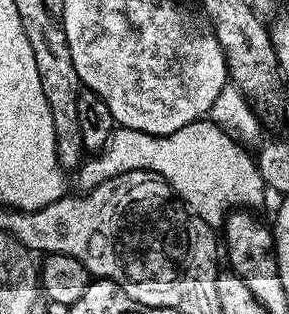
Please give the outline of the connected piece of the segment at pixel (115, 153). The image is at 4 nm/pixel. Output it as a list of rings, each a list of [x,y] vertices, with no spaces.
[[[206,118],[194,120],[167,136],[115,127],[110,143],[93,158],[87,159],[77,175],[83,189],[89,190],[125,172],[154,172],[169,184],[175,196],[193,215],[206,224],[218,226],[235,206],[258,210],[254,208],[260,207],[262,199],[268,196],[255,157],[246,152],[249,151],[243,145],[236,143]]]

